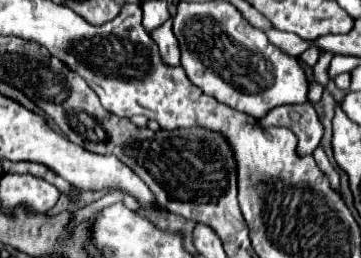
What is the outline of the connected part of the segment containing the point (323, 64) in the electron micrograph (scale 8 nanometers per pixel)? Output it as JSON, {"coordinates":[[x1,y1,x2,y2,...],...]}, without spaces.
{"coordinates":[[329,51,321,53,319,61,311,67,311,69,313,69,313,81,317,81,317,83,325,83,325,85,329,83,329,73,327,73,327,69,329,69,329,63,331,63,333,55,335,55,335,53,329,53]]}

